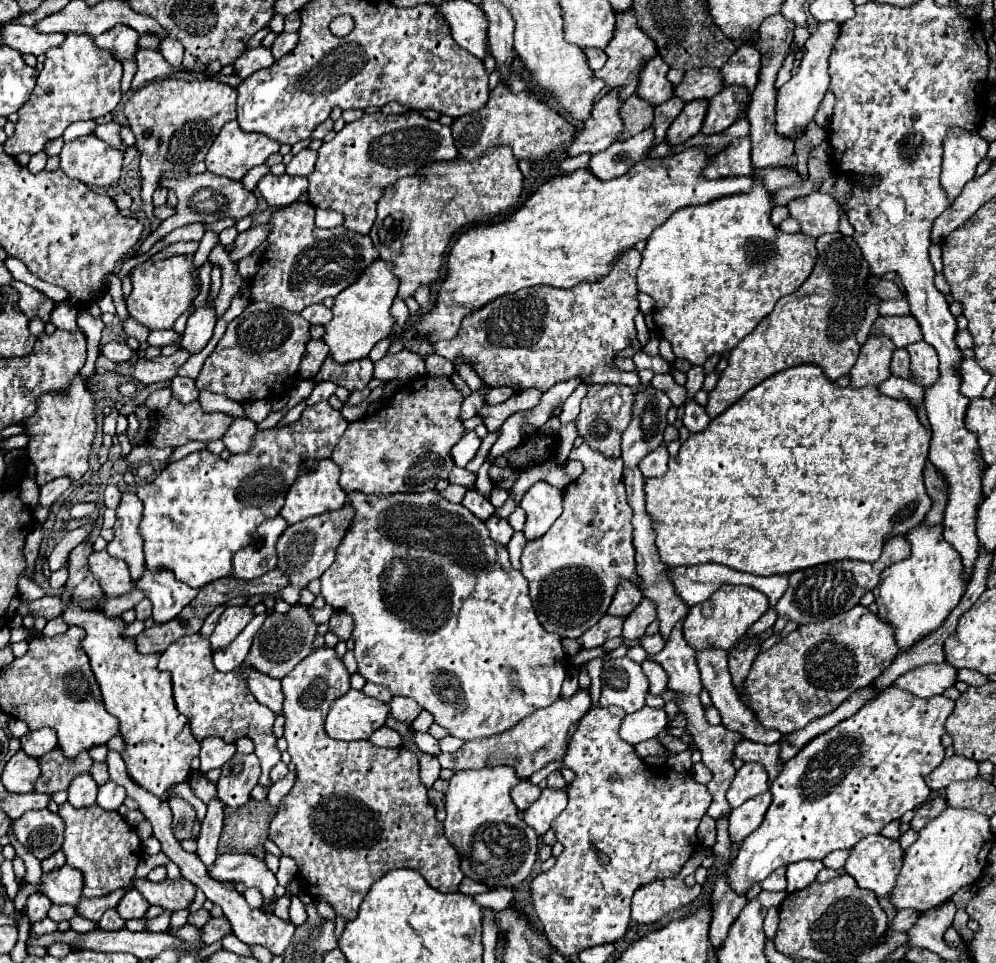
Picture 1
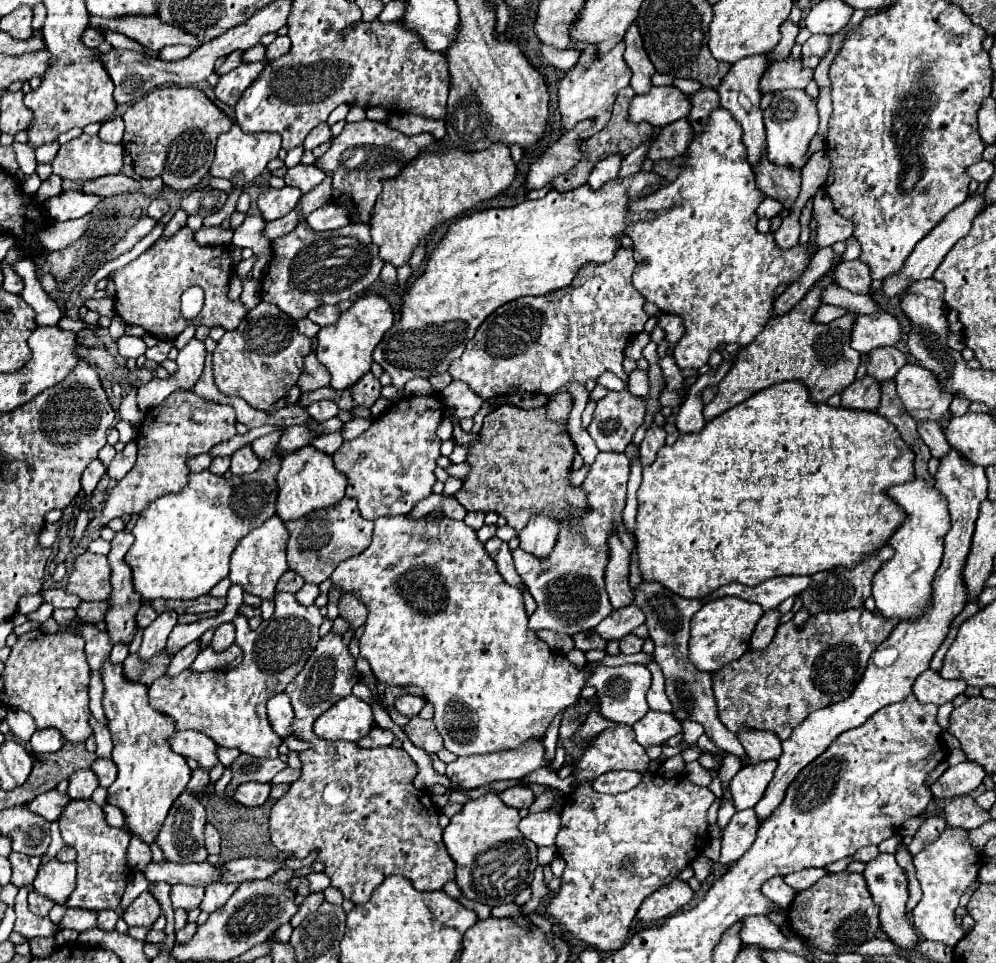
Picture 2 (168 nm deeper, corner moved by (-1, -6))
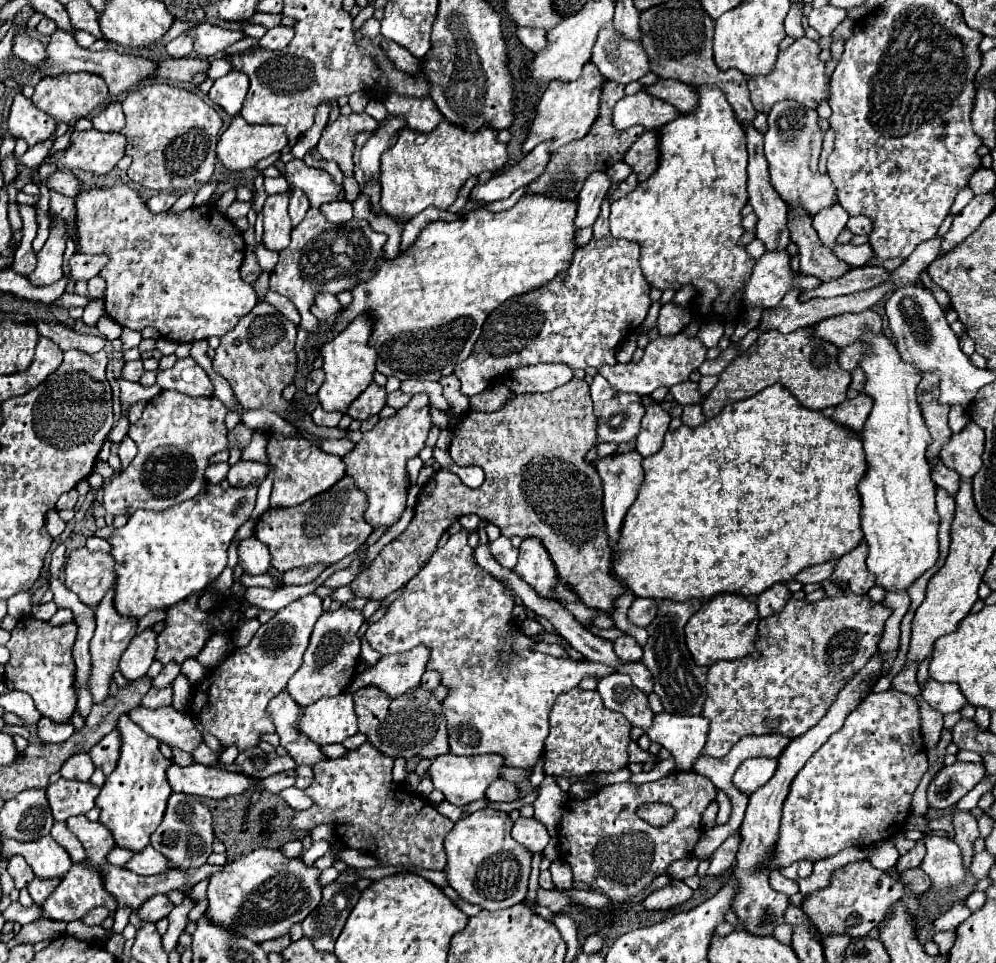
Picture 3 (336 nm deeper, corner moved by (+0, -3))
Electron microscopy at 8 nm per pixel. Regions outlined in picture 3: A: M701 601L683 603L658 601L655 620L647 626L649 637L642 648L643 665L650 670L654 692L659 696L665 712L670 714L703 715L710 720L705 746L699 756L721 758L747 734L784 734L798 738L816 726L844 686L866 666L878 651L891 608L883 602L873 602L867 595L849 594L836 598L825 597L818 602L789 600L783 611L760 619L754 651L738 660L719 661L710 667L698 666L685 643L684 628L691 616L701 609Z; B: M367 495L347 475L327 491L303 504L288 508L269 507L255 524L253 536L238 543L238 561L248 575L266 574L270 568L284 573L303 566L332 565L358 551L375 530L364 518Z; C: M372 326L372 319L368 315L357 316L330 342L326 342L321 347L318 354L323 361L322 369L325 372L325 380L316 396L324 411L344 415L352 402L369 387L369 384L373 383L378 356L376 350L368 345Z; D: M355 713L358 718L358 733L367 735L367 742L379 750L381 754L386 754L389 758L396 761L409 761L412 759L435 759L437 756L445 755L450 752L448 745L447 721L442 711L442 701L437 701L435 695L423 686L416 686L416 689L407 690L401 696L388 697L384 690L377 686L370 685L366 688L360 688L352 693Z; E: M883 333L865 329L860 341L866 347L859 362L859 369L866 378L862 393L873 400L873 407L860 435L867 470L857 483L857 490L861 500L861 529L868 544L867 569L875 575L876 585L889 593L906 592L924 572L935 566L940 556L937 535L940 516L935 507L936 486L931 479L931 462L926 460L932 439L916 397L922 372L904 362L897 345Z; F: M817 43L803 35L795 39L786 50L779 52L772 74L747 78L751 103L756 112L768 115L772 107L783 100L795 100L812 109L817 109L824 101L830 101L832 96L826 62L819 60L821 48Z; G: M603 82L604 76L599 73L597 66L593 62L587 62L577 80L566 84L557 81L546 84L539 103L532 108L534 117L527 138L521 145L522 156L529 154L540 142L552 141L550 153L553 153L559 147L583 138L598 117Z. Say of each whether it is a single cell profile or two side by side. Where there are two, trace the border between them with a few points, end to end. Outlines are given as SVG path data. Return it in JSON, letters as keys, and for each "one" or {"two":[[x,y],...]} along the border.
{"A":{"two":[[708,667],[705,691],[702,714]]},"B":{"two":[[253,535],[269,550],[269,562],[272,566]]},"C":"one","D":"one","E":"one","F":"one","G":"one"}

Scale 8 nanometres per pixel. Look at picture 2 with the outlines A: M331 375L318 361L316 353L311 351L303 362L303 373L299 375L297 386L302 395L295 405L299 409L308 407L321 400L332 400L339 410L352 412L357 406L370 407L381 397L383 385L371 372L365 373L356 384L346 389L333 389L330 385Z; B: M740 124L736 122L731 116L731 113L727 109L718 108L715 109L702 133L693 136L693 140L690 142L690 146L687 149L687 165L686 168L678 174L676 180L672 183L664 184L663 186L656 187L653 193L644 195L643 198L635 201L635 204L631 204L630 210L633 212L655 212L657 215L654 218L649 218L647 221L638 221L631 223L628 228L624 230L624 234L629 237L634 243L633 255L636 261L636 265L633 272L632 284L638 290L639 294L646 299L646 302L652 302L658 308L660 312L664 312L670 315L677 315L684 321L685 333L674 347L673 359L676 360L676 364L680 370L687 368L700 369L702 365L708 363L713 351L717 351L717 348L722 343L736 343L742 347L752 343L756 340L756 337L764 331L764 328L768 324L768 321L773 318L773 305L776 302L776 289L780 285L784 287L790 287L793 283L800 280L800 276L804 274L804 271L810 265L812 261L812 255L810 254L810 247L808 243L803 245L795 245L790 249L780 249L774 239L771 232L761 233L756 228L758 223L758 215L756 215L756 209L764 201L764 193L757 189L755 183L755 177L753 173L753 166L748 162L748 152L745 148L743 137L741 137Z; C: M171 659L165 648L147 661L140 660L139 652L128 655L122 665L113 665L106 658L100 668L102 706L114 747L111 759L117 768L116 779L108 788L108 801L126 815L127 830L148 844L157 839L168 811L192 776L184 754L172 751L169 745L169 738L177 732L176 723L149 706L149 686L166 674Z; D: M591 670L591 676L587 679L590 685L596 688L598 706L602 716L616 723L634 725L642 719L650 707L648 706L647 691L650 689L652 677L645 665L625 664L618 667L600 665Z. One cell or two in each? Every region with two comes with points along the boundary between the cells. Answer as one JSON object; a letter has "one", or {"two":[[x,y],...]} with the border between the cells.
{"A":{"two":[[329,385],[320,386],[314,390],[307,390],[302,393]]},"B":"one","C":{"two":[[122,665],[123,673],[129,679],[139,681],[148,686]]},"D":"one"}

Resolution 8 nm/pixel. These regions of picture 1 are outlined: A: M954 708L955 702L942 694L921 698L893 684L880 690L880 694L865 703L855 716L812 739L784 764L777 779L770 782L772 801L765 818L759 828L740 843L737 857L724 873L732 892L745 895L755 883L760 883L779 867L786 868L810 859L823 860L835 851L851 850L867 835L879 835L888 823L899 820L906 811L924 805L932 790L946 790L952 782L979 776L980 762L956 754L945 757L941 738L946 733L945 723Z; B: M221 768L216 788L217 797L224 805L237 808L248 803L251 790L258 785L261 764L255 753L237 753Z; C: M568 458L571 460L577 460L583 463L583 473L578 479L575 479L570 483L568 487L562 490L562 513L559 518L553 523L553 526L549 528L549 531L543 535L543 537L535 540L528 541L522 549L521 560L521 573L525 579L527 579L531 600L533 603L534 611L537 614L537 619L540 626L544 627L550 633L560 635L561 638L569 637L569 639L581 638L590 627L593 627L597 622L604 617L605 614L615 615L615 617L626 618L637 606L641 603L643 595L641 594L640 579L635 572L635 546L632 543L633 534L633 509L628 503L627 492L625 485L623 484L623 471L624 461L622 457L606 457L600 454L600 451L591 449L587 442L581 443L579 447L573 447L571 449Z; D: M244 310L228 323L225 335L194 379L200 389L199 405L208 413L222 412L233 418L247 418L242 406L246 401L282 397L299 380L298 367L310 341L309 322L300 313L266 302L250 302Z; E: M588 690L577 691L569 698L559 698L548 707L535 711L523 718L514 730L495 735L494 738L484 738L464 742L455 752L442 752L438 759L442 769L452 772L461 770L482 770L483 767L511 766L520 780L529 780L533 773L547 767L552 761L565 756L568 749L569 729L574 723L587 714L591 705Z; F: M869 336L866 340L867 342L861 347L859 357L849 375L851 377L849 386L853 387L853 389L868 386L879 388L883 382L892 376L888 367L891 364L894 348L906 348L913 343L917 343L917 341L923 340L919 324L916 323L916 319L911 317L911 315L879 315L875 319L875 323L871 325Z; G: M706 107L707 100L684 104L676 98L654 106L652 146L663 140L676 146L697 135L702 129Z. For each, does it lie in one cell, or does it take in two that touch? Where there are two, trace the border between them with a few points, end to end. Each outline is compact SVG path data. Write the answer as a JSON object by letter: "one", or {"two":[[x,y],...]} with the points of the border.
{"A":{"two":[[945,757],[925,778],[926,785],[931,790]]},"B":"one","C":{"two":[[639,586],[630,579],[622,578],[610,600],[608,613]]},"D":{"two":[[200,390],[205,389],[223,394],[242,404]]},"E":"one","F":{"two":[[869,337],[884,335],[894,347]]},"G":{"two":[[684,104],[666,129],[664,139]]}}

